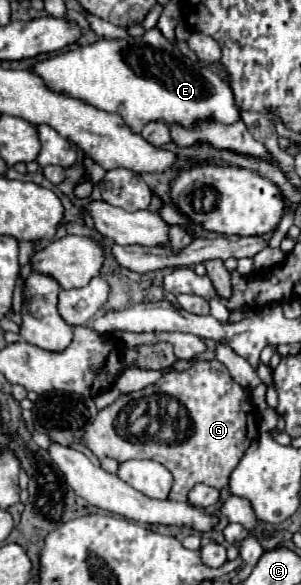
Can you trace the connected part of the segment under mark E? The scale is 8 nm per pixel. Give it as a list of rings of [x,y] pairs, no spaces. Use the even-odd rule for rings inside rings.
[[[158,28],[146,30],[138,38],[98,40],[86,48],[56,54],[36,62],[32,72],[56,94],[78,98],[104,112],[122,114],[126,124],[138,132],[146,122],[154,120],[162,120],[168,126],[182,124],[184,128],[192,128],[202,120],[222,124],[234,124],[240,120],[240,110],[230,86],[208,66],[200,66],[182,56]]]

